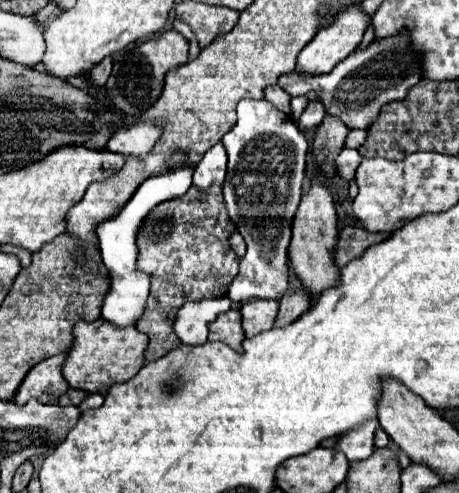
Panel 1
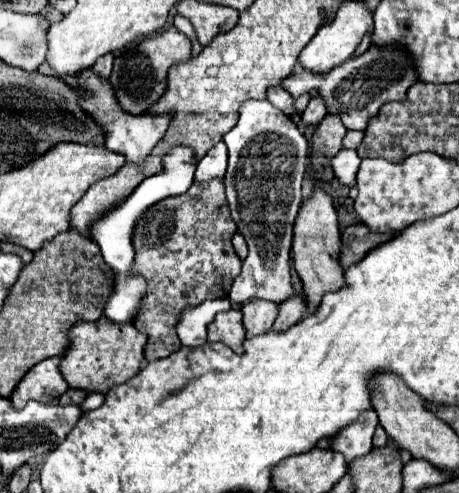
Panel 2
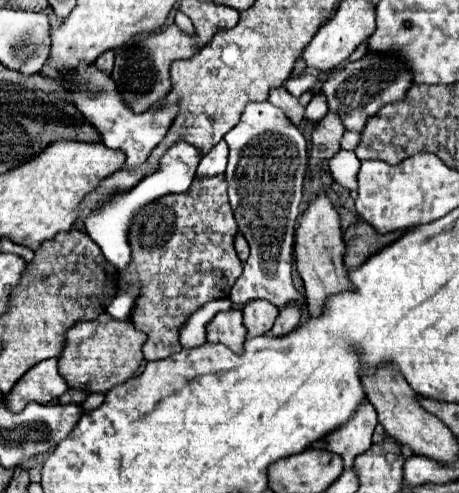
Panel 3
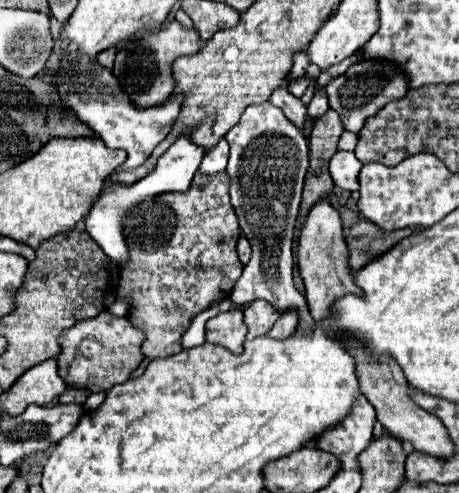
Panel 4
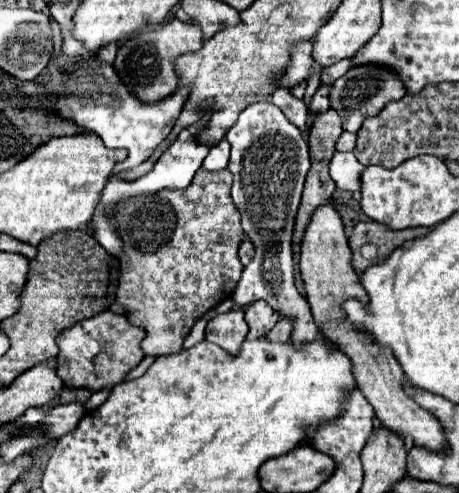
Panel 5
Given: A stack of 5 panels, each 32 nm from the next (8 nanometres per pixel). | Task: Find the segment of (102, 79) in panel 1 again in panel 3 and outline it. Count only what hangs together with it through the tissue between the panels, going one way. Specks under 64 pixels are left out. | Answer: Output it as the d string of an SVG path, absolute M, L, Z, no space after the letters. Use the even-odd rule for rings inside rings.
M108 50L108 52L104 52L104 54L100 54L98 58L96 58L96 66L100 68L100 70L104 70L104 72L112 72L112 64L114 64L114 50Z

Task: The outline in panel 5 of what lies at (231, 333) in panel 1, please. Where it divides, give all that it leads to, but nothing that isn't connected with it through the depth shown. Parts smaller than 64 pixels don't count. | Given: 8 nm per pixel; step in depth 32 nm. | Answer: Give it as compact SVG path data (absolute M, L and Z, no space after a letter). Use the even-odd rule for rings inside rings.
M230 310L226 314L218 314L206 326L206 338L224 348L230 356L238 354L246 334L248 334L248 324L244 320L242 310Z

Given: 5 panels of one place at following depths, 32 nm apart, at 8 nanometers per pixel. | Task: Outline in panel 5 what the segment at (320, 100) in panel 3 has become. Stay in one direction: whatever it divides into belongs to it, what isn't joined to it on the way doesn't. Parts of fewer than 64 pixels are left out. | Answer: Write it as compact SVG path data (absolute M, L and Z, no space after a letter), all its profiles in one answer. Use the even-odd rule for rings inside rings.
M322 84L322 86L316 90L314 98L312 98L310 112L312 112L312 114L318 114L318 112L328 110L328 108L330 108L330 100L328 100L328 96L330 96L330 86L324 86L324 84Z

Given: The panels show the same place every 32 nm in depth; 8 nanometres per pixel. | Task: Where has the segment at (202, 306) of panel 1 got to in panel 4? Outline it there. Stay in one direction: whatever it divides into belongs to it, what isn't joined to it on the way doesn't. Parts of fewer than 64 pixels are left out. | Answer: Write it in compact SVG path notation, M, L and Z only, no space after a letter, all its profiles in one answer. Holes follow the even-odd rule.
M226 298L226 300L222 300L222 302L212 304L208 310L200 312L200 316L196 316L196 320L192 320L192 324L190 324L190 328L188 328L188 334L182 336L182 346L184 346L184 348L192 348L192 346L202 344L202 342L206 340L206 338L204 338L204 326L206 326L206 322L208 322L210 318L214 318L216 314L220 314L220 312L224 312L224 310L230 310L232 306L234 306L232 300Z

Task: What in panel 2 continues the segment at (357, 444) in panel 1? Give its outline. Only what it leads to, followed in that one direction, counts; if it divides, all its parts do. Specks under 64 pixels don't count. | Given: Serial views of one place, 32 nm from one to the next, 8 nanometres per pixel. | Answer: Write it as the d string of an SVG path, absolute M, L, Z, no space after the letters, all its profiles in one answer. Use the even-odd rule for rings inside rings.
M366 410L360 420L348 424L344 430L332 436L330 450L344 454L346 462L350 464L356 456L368 454L372 450L372 436L378 426L378 416L372 410Z

